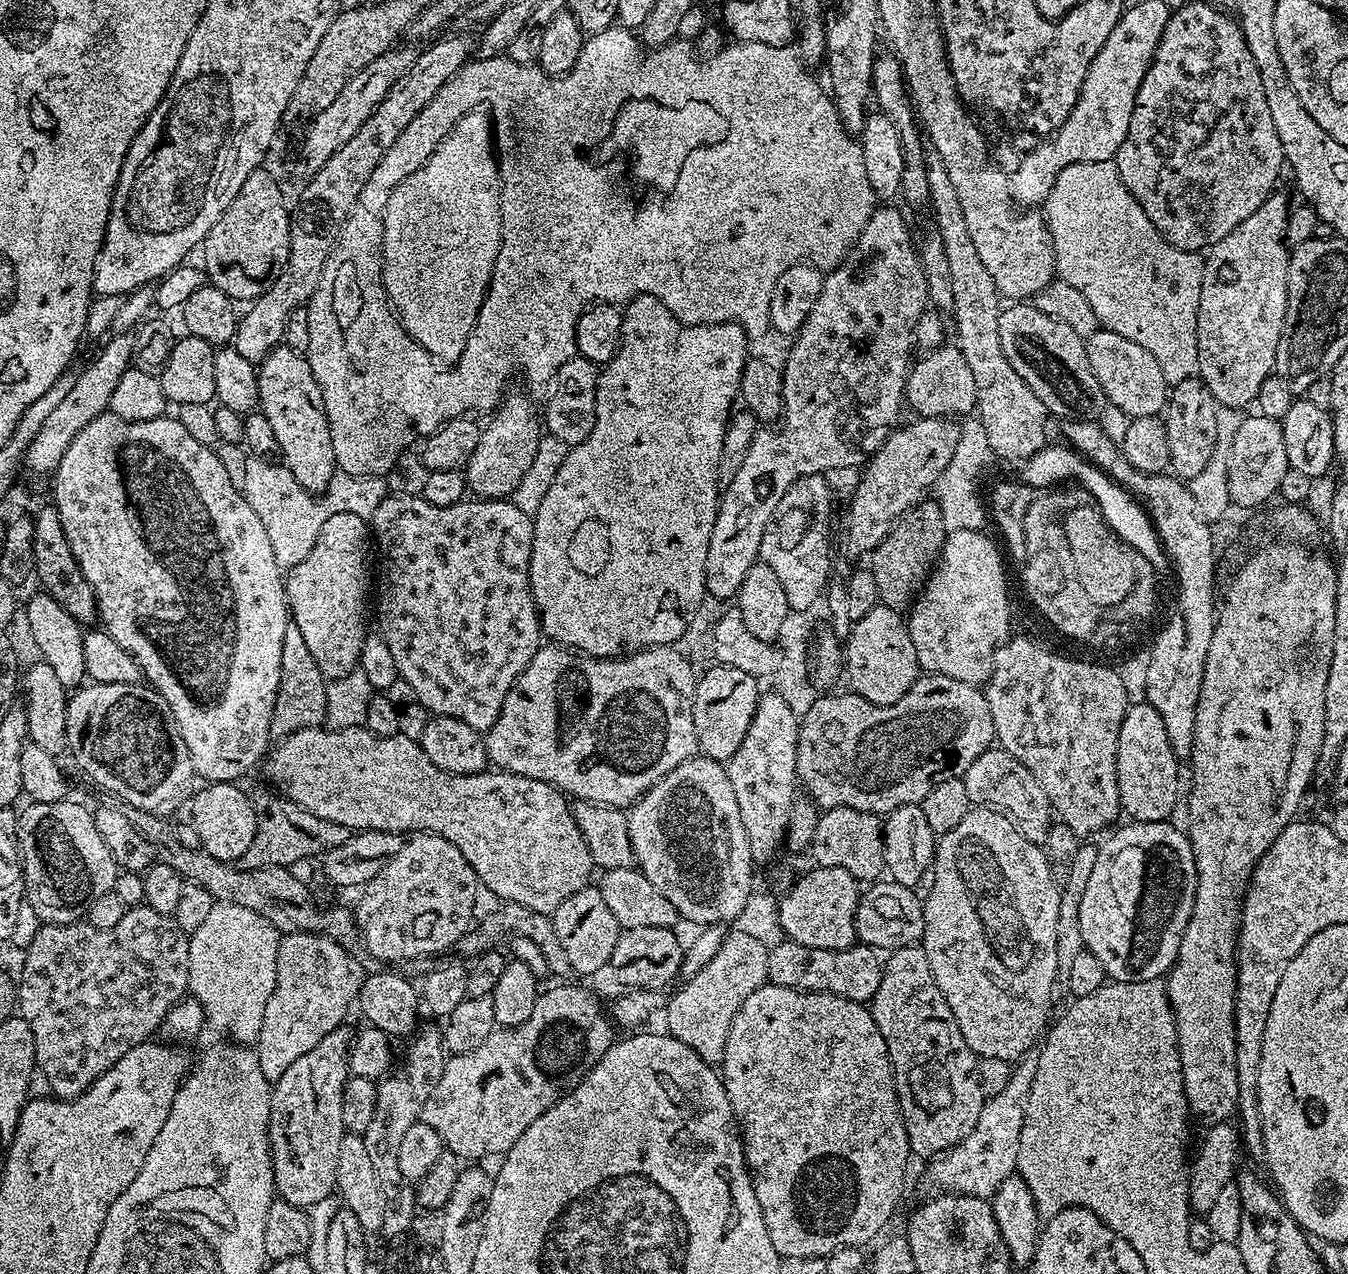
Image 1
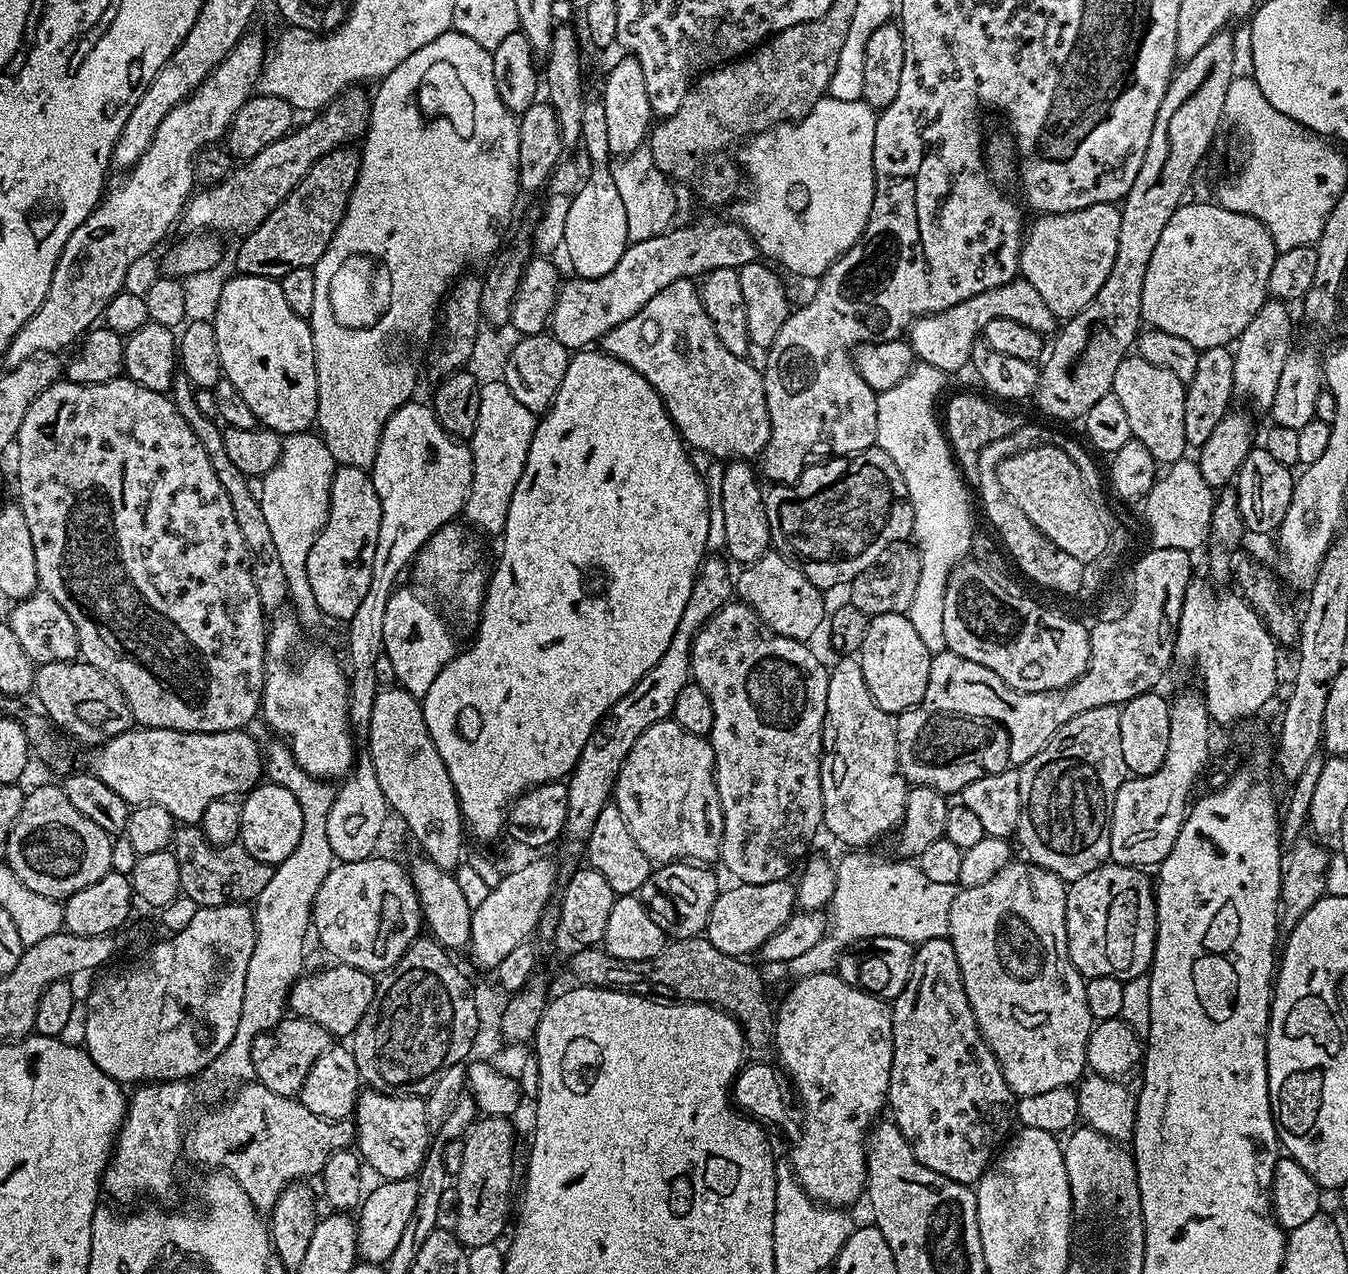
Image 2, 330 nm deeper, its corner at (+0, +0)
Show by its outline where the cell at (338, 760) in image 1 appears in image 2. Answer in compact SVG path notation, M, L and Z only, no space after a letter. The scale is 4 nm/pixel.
M133 726L128 731L118 734L114 738L110 738L105 744L99 745L95 749L96 752L92 756L91 771L95 772L98 778L102 778L102 782L106 782L106 786L110 786L110 790L114 790L117 794L122 794L122 798L130 805L137 806L143 804L157 804L165 807L170 812L176 822L184 826L199 825L202 814L206 810L209 800L226 800L229 798L239 797L241 794L247 794L261 783L262 776L260 771L264 768L264 760L260 757L260 744L251 736L251 731L241 730L238 732L179 732L178 730L170 730L169 728L146 728L143 726Z

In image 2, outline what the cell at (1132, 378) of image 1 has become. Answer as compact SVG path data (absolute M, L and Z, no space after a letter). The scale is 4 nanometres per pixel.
M1135 354L1127 355L1114 373L1111 391L1126 409L1132 439L1142 442L1142 446L1154 454L1157 465L1177 464L1189 451L1182 419L1185 387L1181 380L1170 374L1170 370L1154 366L1154 362L1146 362L1146 358Z

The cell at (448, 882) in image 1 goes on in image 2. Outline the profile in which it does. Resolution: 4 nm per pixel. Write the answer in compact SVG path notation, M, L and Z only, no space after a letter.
M373 854L358 862L337 863L330 874L326 874L322 886L318 886L318 894L312 903L311 931L333 956L331 959L373 974L383 974L393 968L422 932L420 899L412 885L409 869L388 856L380 855Z

